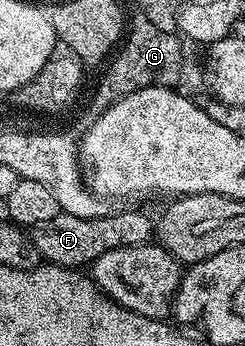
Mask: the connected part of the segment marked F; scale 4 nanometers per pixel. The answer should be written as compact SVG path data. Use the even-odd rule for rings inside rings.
M123 209L120 213L112 212L106 217L89 217L81 219L81 215L69 215L60 212L45 223L30 226L29 232L37 247L40 258L53 265L64 265L67 269L78 270L90 266L105 251L113 251L117 247L133 247L145 245L153 237L153 221L135 209Z

